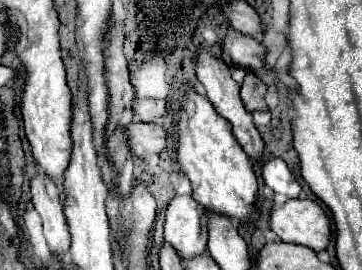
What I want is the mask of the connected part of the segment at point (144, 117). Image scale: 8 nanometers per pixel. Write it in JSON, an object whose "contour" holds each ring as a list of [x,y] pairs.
{"contour":[[[135,99],[133,111],[135,111],[137,119],[141,119],[141,121],[155,121],[167,113],[167,103],[155,101],[155,99],[149,99],[149,101],[137,101]]]}

